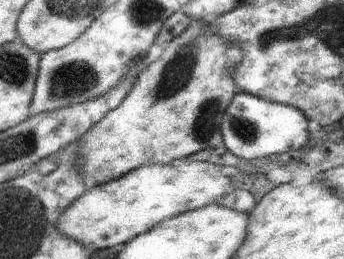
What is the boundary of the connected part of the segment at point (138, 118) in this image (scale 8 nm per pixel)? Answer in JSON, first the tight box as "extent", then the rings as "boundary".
{"extent":[75,21,244,185],"boundary":[[[198,21],[196,26],[187,28],[179,37],[166,44],[157,60],[135,74],[134,84],[122,102],[81,136],[75,163],[78,158],[86,158],[79,171],[83,180],[89,174],[96,185],[102,185],[142,165],[179,163],[191,154],[225,146],[221,120],[235,94],[242,92],[234,82],[233,72],[243,59],[244,52],[232,41],[214,34],[207,24],[206,21]]]}

